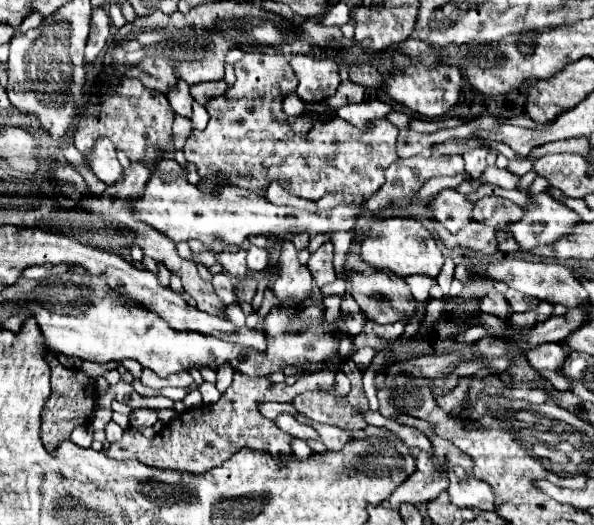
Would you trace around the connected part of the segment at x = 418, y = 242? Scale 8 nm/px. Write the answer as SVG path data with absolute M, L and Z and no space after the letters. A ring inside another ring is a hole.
M390 218L384 222L384 230L380 234L368 236L362 242L362 258L376 270L390 270L400 278L408 278L414 274L424 274L436 278L444 266L444 254L438 248L436 238L424 228L420 220L414 218ZM398 222L398 224L388 224Z

